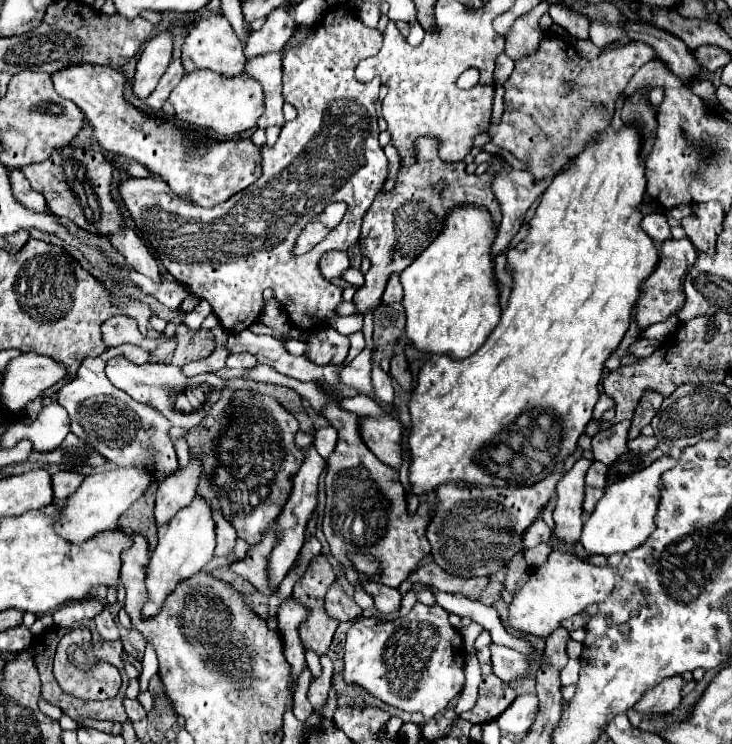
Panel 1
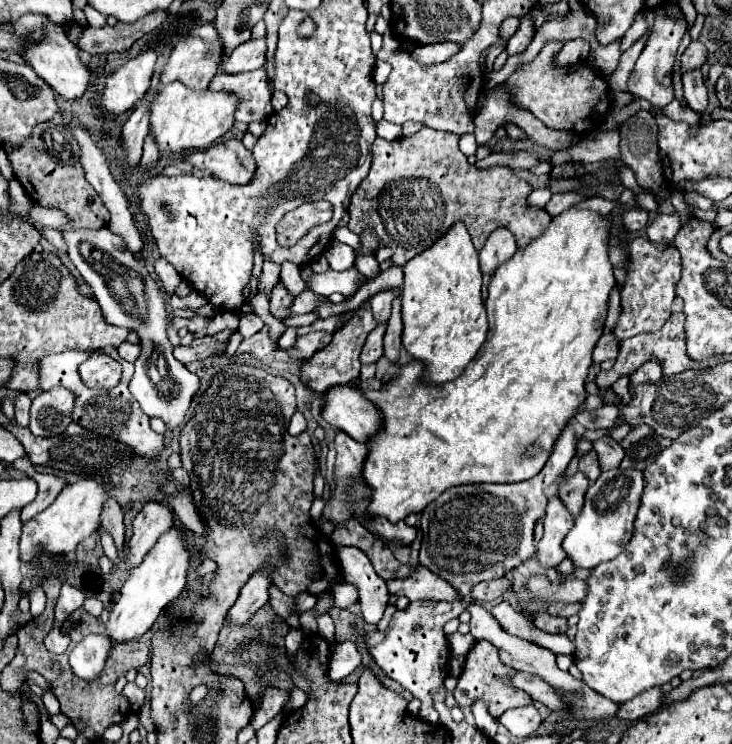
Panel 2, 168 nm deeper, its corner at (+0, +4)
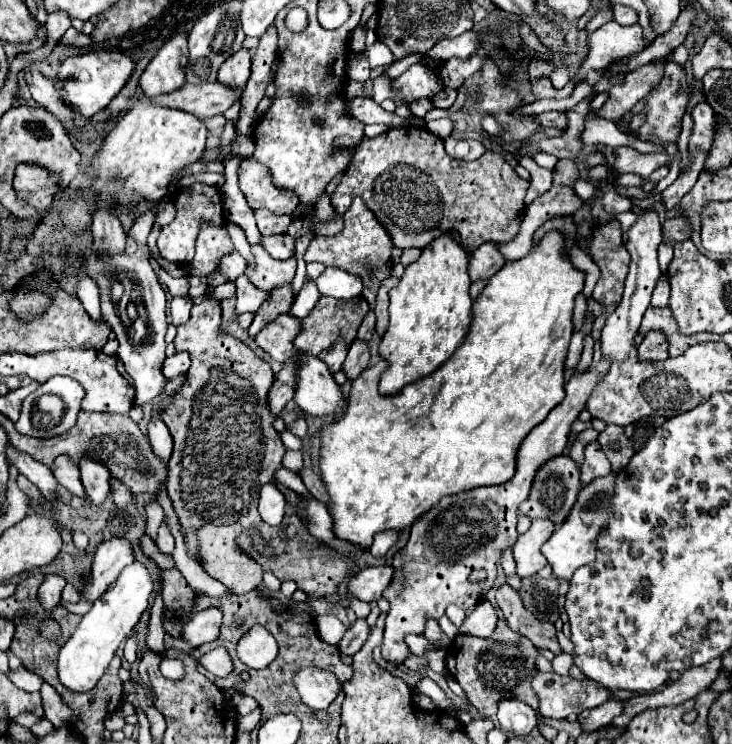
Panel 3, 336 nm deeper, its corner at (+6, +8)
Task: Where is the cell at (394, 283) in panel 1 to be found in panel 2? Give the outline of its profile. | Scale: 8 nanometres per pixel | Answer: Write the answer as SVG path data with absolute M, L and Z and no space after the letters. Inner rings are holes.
M395 289L395 291L381 291L381 293L377 293L377 295L373 295L369 299L373 317L375 317L377 323L385 323L389 319L389 315L391 315L391 303L393 303L393 299L397 295L401 295L399 289Z

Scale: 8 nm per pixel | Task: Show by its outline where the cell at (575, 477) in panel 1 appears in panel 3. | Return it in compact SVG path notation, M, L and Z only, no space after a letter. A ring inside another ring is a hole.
M535 519L531 529L519 535L517 545L513 545L513 557L517 561L517 575L531 577L547 565L545 555L541 553L541 545L553 535L555 523L549 519Z

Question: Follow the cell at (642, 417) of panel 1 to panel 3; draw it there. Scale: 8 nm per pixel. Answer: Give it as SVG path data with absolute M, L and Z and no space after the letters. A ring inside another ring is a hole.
M657 331L647 333L643 343L637 349L637 355L639 355L639 361L665 361L669 357L665 335Z

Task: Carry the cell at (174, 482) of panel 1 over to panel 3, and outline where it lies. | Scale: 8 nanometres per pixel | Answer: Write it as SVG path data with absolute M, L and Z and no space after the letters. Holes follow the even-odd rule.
M111 537L97 547L93 567L91 567L91 581L83 589L81 599L97 601L101 593L109 589L109 585L119 577L125 565L135 561L133 543L127 537Z

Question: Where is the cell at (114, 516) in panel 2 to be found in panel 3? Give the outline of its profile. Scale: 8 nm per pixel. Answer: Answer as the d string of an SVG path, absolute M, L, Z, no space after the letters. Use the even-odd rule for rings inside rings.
M81 461L81 481L87 497L93 505L103 505L109 495L109 469L105 465L97 465L97 461Z

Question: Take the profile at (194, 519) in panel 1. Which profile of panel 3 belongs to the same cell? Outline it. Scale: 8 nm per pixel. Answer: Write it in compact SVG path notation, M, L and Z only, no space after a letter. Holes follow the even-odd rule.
M131 563L123 569L115 587L107 589L91 607L89 613L83 615L79 627L69 637L69 641L59 651L57 671L59 681L73 691L89 691L101 679L103 671L107 669L109 661L113 659L117 647L133 633L135 625L139 623L141 615L149 607L149 597L155 589L155 581L143 563Z

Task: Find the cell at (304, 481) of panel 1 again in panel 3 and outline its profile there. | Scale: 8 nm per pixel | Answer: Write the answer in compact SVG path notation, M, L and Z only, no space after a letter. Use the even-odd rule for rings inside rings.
M207 607L207 609L201 609L193 615L193 619L185 625L183 629L183 637L199 647L203 643L209 643L209 641L215 641L219 637L219 629L221 629L221 623L223 623L223 611L219 607Z

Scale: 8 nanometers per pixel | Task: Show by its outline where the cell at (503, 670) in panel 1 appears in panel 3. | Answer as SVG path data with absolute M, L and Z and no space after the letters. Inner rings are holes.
M537 671L531 687L539 697L539 713L553 719L565 719L571 713L593 709L609 699L609 691L595 681L563 677L555 671Z

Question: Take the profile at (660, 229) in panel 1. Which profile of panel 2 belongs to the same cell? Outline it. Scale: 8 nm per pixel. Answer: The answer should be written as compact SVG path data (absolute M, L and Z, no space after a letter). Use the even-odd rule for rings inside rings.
M633 207L621 215L621 221L627 231L641 231L643 227L647 227L647 211L641 207Z

